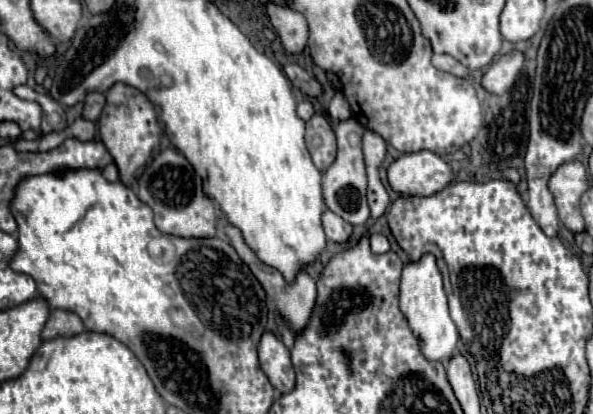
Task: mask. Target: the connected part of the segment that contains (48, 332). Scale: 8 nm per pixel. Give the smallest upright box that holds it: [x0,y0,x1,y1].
[42,309,84,339]

